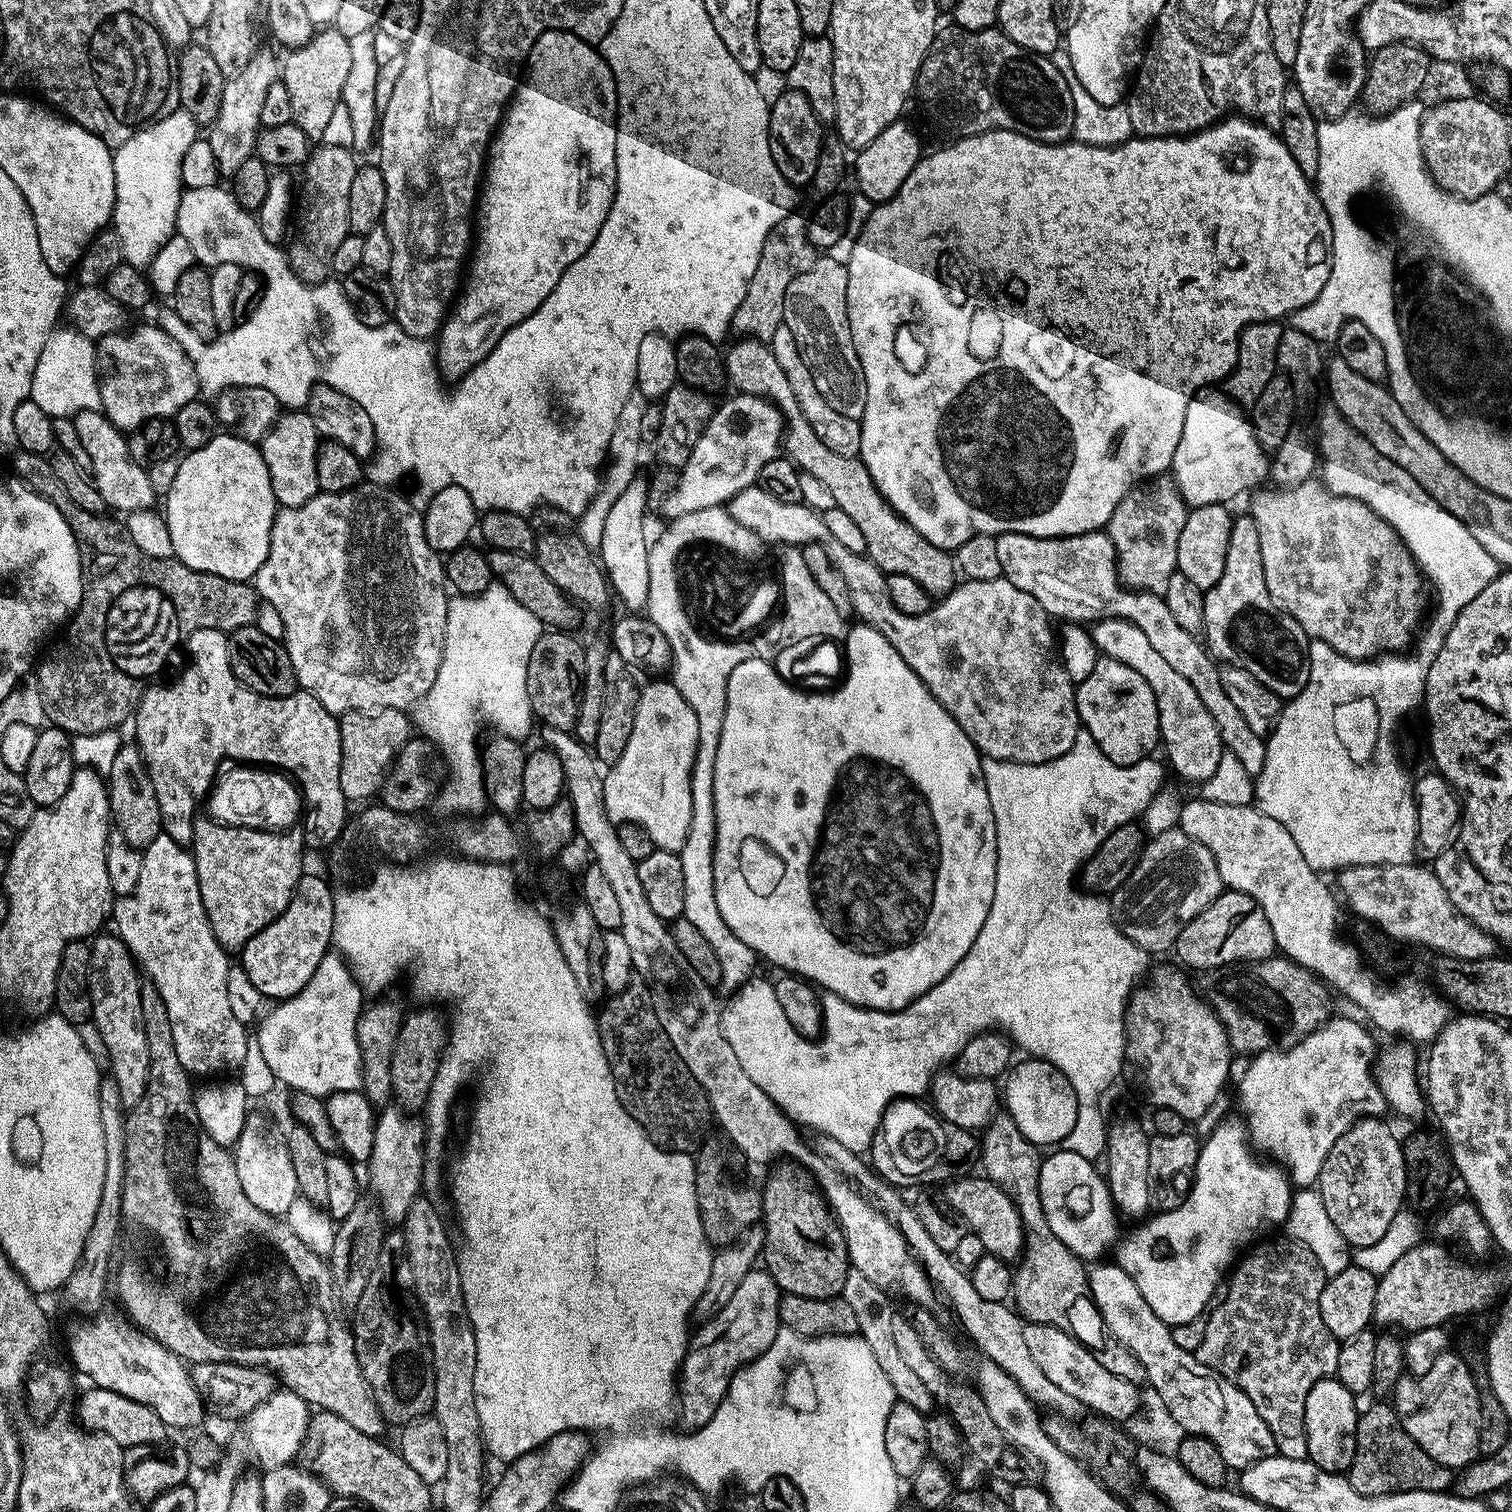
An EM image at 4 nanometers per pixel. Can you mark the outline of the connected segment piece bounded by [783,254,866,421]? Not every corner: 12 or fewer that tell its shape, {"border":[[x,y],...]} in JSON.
{"border":[[821,255],[784,299],[822,397],[848,418],[866,378],[846,310],[848,265]]}

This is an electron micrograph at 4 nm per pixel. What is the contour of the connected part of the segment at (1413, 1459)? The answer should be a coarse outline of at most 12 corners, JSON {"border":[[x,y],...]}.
{"border":[[1374,1402],[1346,1478],[1363,1496],[1446,1492],[1454,1480]]}

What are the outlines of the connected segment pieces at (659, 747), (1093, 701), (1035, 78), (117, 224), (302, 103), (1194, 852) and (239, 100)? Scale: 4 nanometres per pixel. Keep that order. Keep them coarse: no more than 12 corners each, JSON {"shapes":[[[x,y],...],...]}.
{"shapes":[[[667,679],[640,688],[604,772],[613,824],[679,853],[692,807],[694,710]],[[1097,659],[1076,709],[1110,762],[1157,751],[1156,699],[1138,670]],[[996,26],[941,27],[916,75],[953,137],[1062,144],[1074,88]],[[171,112],[113,151],[124,261],[176,232],[180,163],[198,139]],[[335,26],[282,60],[295,127],[320,138],[341,102],[350,42]],[[1179,826],[1151,837],[1111,893],[1149,954],[1222,891],[1214,854]],[[257,54],[225,83],[206,132],[234,177],[262,131],[278,60]]]}

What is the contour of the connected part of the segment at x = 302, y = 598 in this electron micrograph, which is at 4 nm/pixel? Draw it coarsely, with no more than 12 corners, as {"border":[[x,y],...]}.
{"border":[[407,495],[280,508],[259,599],[333,714],[408,710],[444,560]]}

